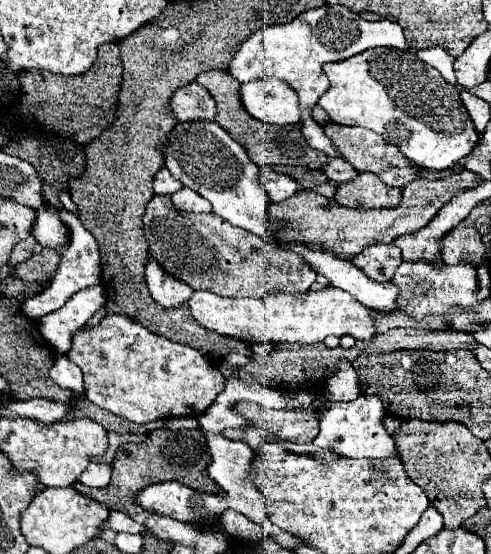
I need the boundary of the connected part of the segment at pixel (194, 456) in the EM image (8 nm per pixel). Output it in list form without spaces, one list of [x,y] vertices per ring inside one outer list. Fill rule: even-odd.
[[[157,429],[147,435],[147,441],[143,443],[127,443],[117,449],[115,461],[113,461],[113,477],[111,483],[105,489],[91,489],[81,483],[75,483],[73,487],[87,495],[93,497],[109,507],[119,507],[127,515],[135,515],[141,509],[135,505],[135,493],[145,489],[147,485],[153,483],[165,483],[165,481],[179,481],[195,491],[203,493],[219,493],[219,485],[207,475],[207,467],[211,463],[211,453],[207,447],[205,435],[195,429],[181,429],[181,431],[169,431],[169,429]]]

